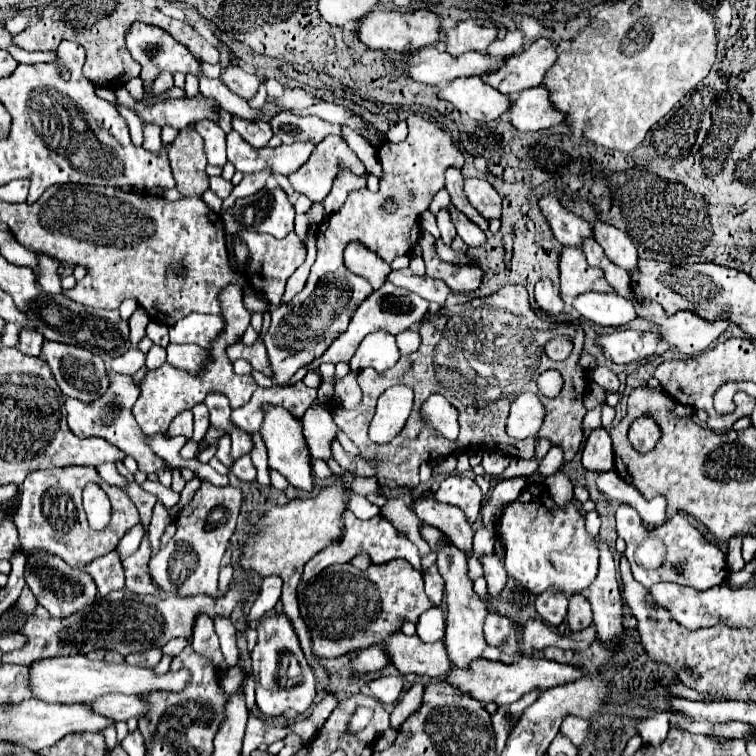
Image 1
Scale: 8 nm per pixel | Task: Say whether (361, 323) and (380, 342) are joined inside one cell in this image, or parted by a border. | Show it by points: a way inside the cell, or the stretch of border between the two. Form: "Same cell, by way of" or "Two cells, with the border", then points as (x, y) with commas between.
Two cells, with the border (349, 363), (352, 357), (354, 356), (356, 350), (362, 343), (362, 340), (366, 336), (369, 336), (370, 334), (379, 331), (395, 335)

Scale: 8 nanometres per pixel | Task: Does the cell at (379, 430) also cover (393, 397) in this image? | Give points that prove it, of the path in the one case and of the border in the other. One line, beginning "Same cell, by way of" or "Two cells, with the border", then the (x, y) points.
Same cell, by way of (392, 414)

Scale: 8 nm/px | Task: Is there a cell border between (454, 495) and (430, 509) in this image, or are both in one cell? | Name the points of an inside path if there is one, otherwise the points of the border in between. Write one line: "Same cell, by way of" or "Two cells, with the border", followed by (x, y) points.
Two cells, with the border (432, 497), (439, 503), (449, 504), (451, 507), (461, 508), (463, 515), (466, 515), (466, 520), (468, 520), (468, 522), (472, 525)

